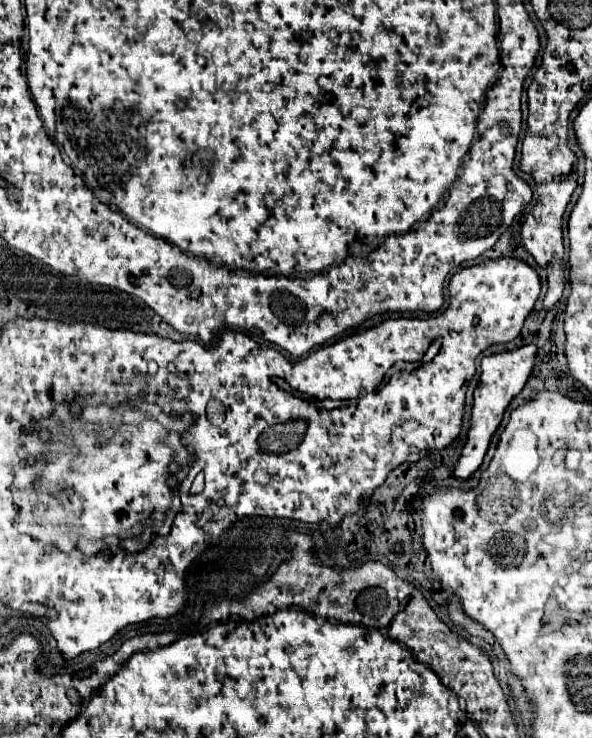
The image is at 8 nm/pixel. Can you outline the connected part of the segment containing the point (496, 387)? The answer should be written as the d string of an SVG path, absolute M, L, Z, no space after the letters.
M526 344L526 346L520 346L518 350L504 350L504 352L482 358L482 376L480 376L478 388L474 390L474 408L472 408L472 422L470 422L468 438L462 448L462 456L454 468L456 478L466 480L480 468L480 464L486 456L486 450L490 446L490 440L502 422L506 406L524 388L526 380L530 378L532 370L534 370L536 354L538 354L538 346Z

